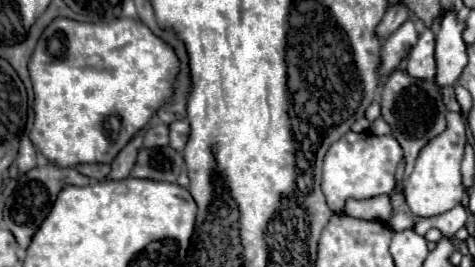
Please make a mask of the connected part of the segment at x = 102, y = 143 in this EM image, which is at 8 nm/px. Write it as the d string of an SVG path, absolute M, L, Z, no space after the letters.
M56 18L42 32L28 64L34 84L34 128L32 144L58 166L86 162L110 164L116 154L152 120L162 104L172 100L180 60L172 46L158 38L138 18L118 18L112 22L76 22Z

